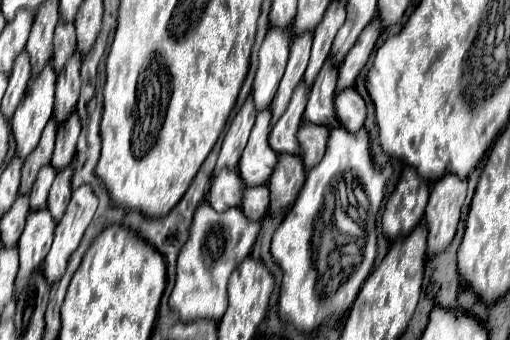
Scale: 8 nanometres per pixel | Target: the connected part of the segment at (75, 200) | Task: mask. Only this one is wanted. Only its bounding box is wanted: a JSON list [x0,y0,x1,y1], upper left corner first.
[44,184,98,284]

